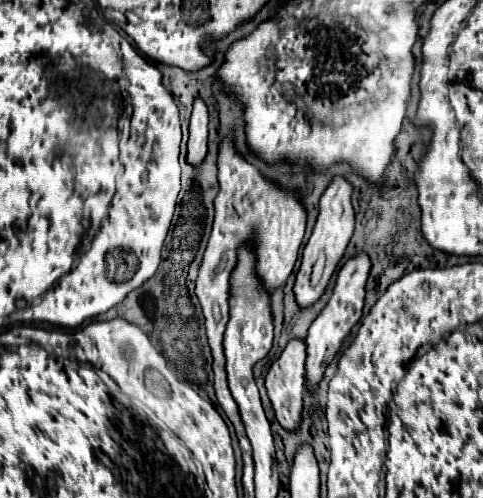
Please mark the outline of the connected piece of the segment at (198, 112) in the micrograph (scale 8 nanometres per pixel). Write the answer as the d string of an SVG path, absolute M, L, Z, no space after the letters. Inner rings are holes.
M196 98L192 118L190 118L190 140L188 140L186 160L192 166L200 166L206 154L208 154L208 110L204 102Z

